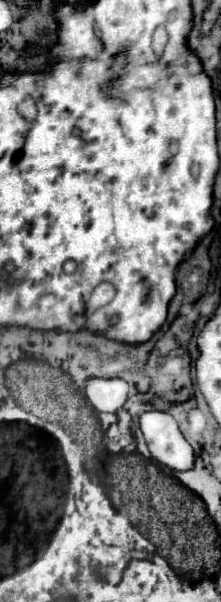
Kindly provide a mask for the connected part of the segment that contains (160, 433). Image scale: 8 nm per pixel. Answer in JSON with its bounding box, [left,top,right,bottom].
[139,411,195,471]

